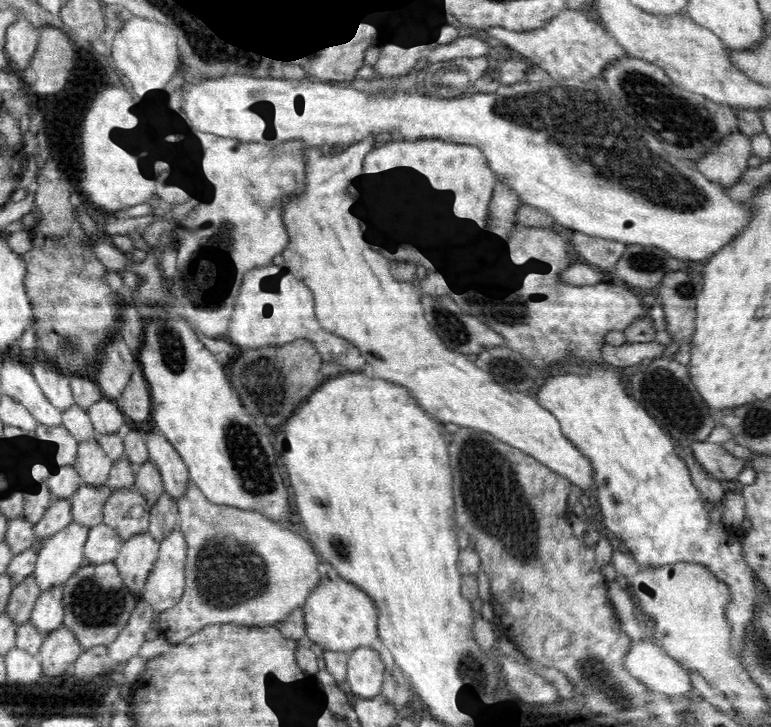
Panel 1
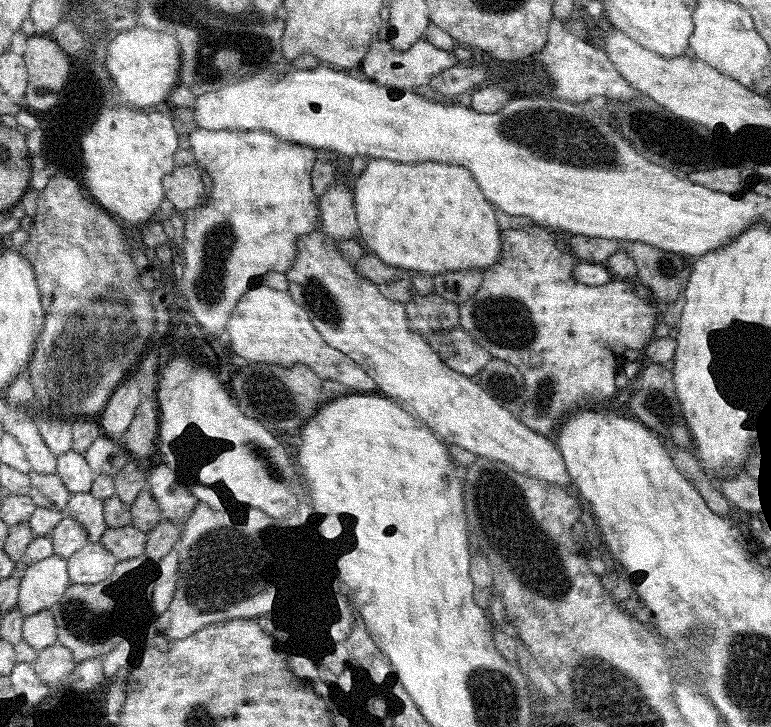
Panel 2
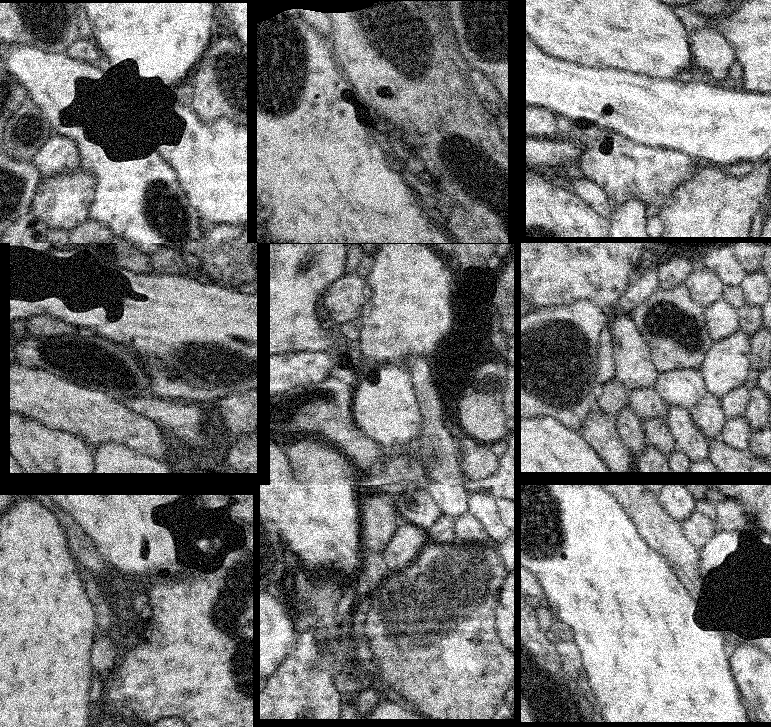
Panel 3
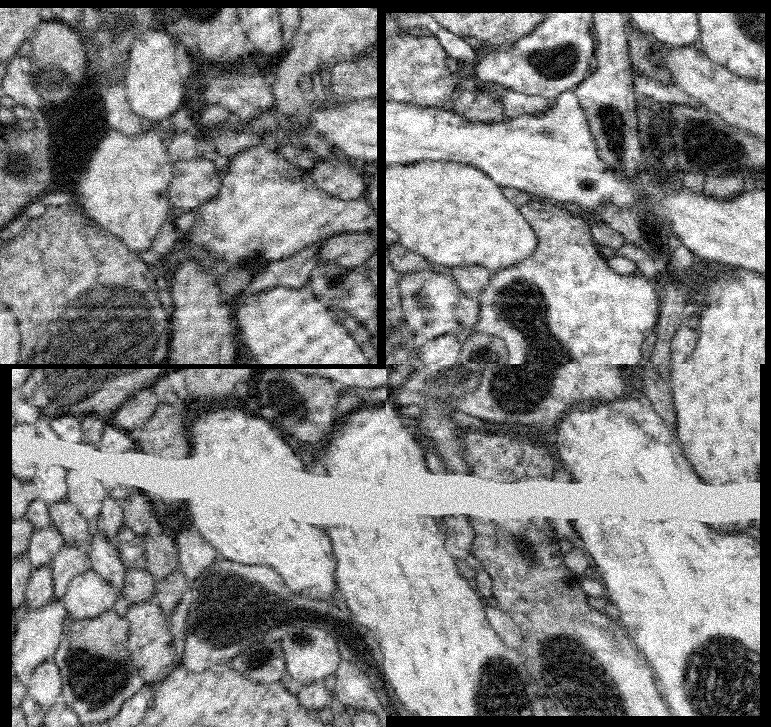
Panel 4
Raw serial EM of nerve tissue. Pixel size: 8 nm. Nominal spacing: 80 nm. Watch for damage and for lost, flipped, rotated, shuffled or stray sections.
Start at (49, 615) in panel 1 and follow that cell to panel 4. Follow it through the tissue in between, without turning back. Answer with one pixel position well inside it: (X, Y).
(45, 687)

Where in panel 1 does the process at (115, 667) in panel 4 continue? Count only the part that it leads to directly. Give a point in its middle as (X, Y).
(98, 609)

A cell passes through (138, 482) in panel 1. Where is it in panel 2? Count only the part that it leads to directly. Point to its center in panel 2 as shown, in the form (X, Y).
(147, 516)

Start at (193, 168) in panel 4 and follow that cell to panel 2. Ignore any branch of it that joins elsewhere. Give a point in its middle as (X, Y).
(184, 188)

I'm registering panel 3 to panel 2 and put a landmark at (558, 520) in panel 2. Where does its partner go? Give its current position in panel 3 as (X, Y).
(468, 215)

